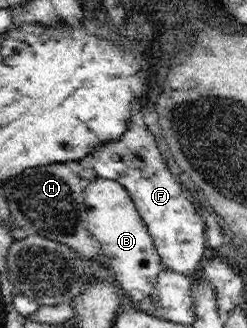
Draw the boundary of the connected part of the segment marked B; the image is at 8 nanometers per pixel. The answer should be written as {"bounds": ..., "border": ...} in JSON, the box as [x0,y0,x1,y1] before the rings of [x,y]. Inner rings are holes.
{"bounds":[85,175,162,303],"border":[[[98,175],[88,183],[85,190],[87,229],[100,242],[103,255],[109,260],[109,270],[125,295],[139,303],[150,296],[155,288],[162,267],[160,255],[124,185]]]}

